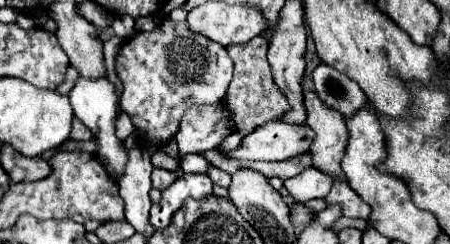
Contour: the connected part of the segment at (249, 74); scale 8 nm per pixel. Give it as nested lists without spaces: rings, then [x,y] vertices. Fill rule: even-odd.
[[[255,37],[247,41],[245,45],[227,47],[227,53],[235,63],[235,71],[233,71],[233,79],[225,95],[225,105],[231,111],[231,121],[233,121],[235,131],[241,131],[243,135],[251,133],[259,125],[265,125],[265,121],[279,119],[285,113],[285,109],[289,109],[285,95],[281,93],[281,89],[277,89],[271,77],[271,69],[267,63],[267,45],[269,45],[267,39]]]

